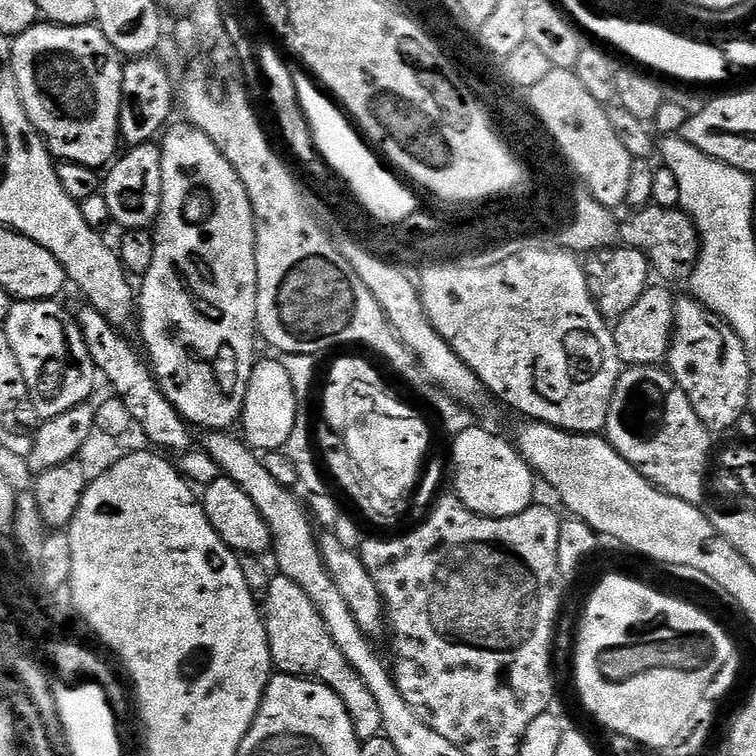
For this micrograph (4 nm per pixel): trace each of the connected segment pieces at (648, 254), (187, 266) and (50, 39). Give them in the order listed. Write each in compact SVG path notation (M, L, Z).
M645 206L635 214L628 214L628 216L619 221L620 223L620 237L619 243L626 248L636 248L639 252L643 252L651 271L656 272L661 276L661 281L672 282L668 280L684 280L687 281L691 277L693 267L700 258L700 236L696 231L696 226L693 224L691 218L688 217L687 212L681 210L679 207L660 208L657 206Z
M174 124L163 133L164 142L159 145L162 206L154 221L154 262L150 262L150 270L142 277L144 285L138 288L140 332L148 347L150 367L168 401L189 425L201 424L210 432L225 431L243 417L252 365L258 359L256 219L242 178L238 178L218 146L192 124Z
M38 22L30 30L26 30L20 36L11 41L12 45L12 69L16 85L20 91L20 101L24 104L26 114L30 122L36 127L36 131L44 137L48 151L52 153L57 161L70 164L81 164L87 168L97 170L103 169L117 155L116 143L121 143L120 133L120 103L123 100L123 70L122 54L114 45L105 38L99 27L92 24L81 24L79 26L57 26L51 22Z

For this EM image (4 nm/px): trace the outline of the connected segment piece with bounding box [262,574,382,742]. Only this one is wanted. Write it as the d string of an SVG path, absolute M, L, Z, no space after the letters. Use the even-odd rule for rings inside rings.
M279 574L273 575L268 595L262 600L264 628L268 631L268 645L272 651L272 663L277 673L285 676L299 676L310 680L319 680L346 706L352 719L356 736L366 741L382 732L382 710L378 710L378 702L374 702L374 694L370 694L370 686L362 682L358 670L346 662L342 650L330 638L330 630L326 630L326 622L318 614L314 602L290 578Z

